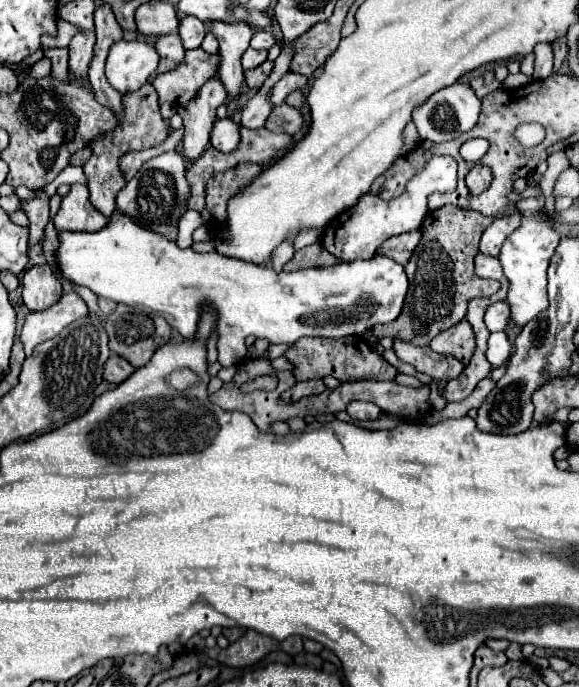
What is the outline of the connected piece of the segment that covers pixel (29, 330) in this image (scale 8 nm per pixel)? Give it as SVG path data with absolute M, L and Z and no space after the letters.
M74 291L64 293L62 299L54 303L52 307L48 307L46 311L28 313L22 333L20 333L20 341L24 343L26 357L32 355L32 349L38 343L44 343L56 337L64 327L68 327L72 321L84 315L88 315L88 307Z

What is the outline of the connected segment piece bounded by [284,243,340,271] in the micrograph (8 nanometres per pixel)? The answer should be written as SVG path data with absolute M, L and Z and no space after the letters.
M314 243L314 245L308 245L308 247L296 251L292 261L288 261L284 265L284 271L298 271L298 269L308 269L308 267L328 267L328 265L336 265L336 263L340 263L340 261L334 255L324 251L322 245Z

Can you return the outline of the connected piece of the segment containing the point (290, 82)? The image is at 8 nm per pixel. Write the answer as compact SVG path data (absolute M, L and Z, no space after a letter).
M288 71L274 87L272 87L272 93L270 93L270 101L272 101L272 105L280 105L280 103L284 103L284 99L292 93L292 91L296 91L296 89L302 89L304 85L306 85L306 81L308 81L308 77L304 77L304 75L300 75L300 73L292 73L292 71Z

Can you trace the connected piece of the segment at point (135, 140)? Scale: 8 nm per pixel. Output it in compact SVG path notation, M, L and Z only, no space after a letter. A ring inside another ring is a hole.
M150 83L142 85L140 91L124 95L122 101L124 101L124 115L120 119L120 125L90 145L92 157L84 165L84 173L88 177L88 189L90 189L90 203L98 211L102 211L102 215L106 217L110 217L116 211L116 195L126 185L126 179L120 175L120 169L118 169L118 159L128 151L140 151L140 149L154 147L162 143L170 133L168 123L160 115L158 95ZM138 99L140 99L140 109L138 109Z

